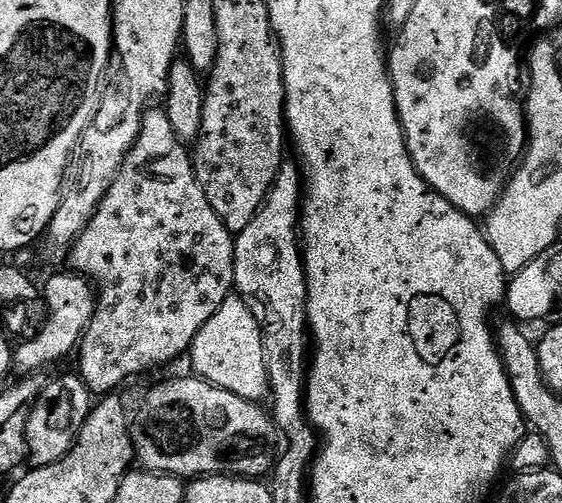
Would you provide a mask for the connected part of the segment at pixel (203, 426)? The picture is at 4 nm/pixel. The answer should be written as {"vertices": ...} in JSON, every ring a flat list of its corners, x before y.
{"vertices":[[196,374,182,380,157,384,145,396,141,409,135,412,131,424,133,455,136,463,147,472,170,472,182,478,199,476,239,476,265,478,272,473,279,437,273,426,273,417,261,409,260,403,239,398,219,386,209,384]]}

